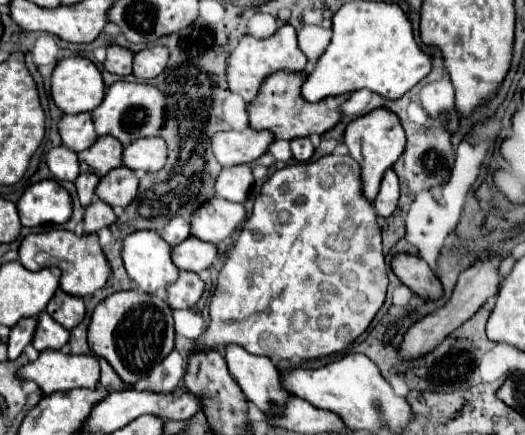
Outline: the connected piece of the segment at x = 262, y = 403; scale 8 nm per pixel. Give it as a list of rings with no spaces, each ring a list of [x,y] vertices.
[[[228,345],[224,359],[228,363],[230,375],[236,379],[246,399],[262,411],[270,411],[274,403],[282,405],[290,397],[280,387],[280,373],[268,357],[256,357],[242,347]]]

